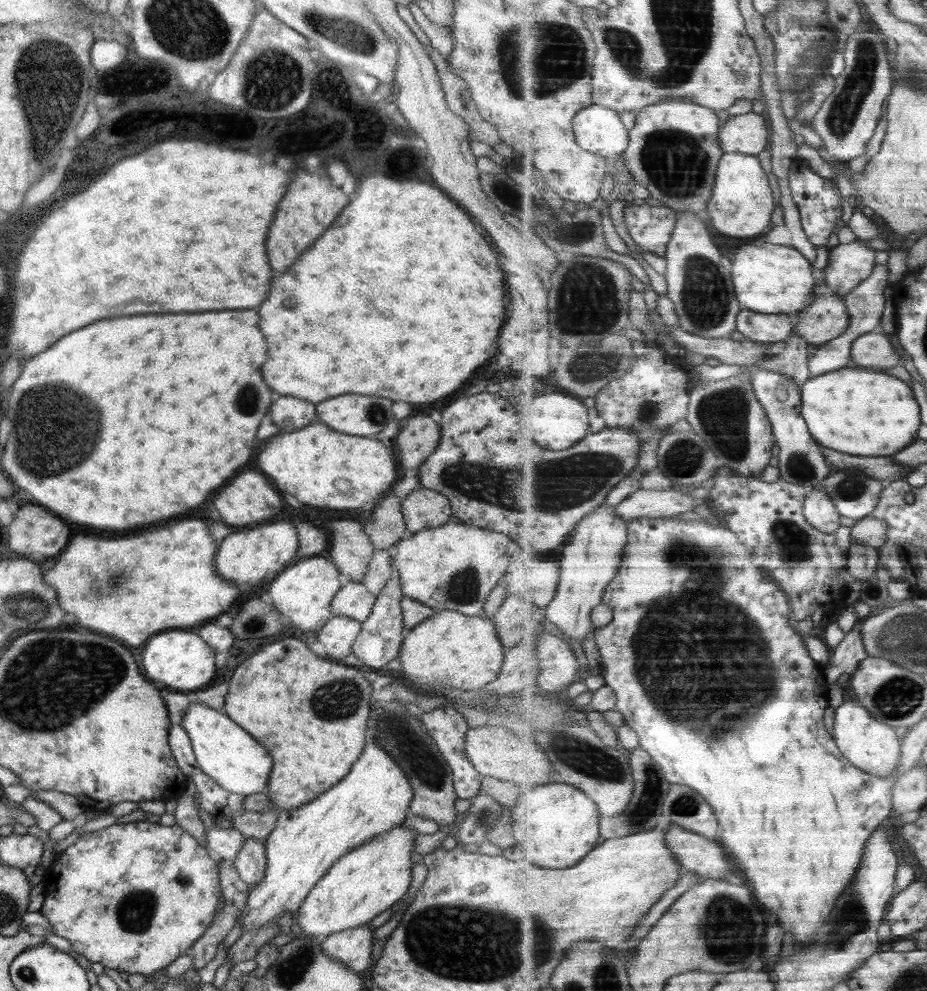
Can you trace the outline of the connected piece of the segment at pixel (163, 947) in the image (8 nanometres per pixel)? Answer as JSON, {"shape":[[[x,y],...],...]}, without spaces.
{"shape":[[[147,820],[134,821],[105,827],[98,831],[83,833],[70,847],[56,854],[46,877],[47,888],[43,905],[39,910],[48,918],[54,934],[66,938],[74,950],[74,955],[84,963],[100,962],[105,968],[129,972],[129,974],[149,974],[167,968],[178,956],[189,953],[189,948],[206,932],[216,915],[216,906],[221,897],[219,865],[217,858],[200,845],[196,838],[180,825],[163,826]]]}

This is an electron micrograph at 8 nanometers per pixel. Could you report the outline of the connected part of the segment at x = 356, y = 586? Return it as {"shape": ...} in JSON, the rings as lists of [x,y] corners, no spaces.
{"shape":[[[345,580],[330,603],[332,616],[344,616],[364,623],[371,614],[375,596],[362,582]]]}

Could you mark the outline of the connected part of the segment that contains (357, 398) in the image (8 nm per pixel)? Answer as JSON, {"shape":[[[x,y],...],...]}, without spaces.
{"shape":[[[342,394],[316,406],[320,420],[332,430],[356,436],[374,436],[384,430],[392,416],[392,400],[360,394]]]}

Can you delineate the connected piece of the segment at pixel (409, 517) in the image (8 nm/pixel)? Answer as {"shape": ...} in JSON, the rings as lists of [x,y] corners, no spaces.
{"shape":[[[419,487],[410,491],[401,502],[406,528],[415,533],[448,522],[453,514],[449,500],[439,492]]]}

